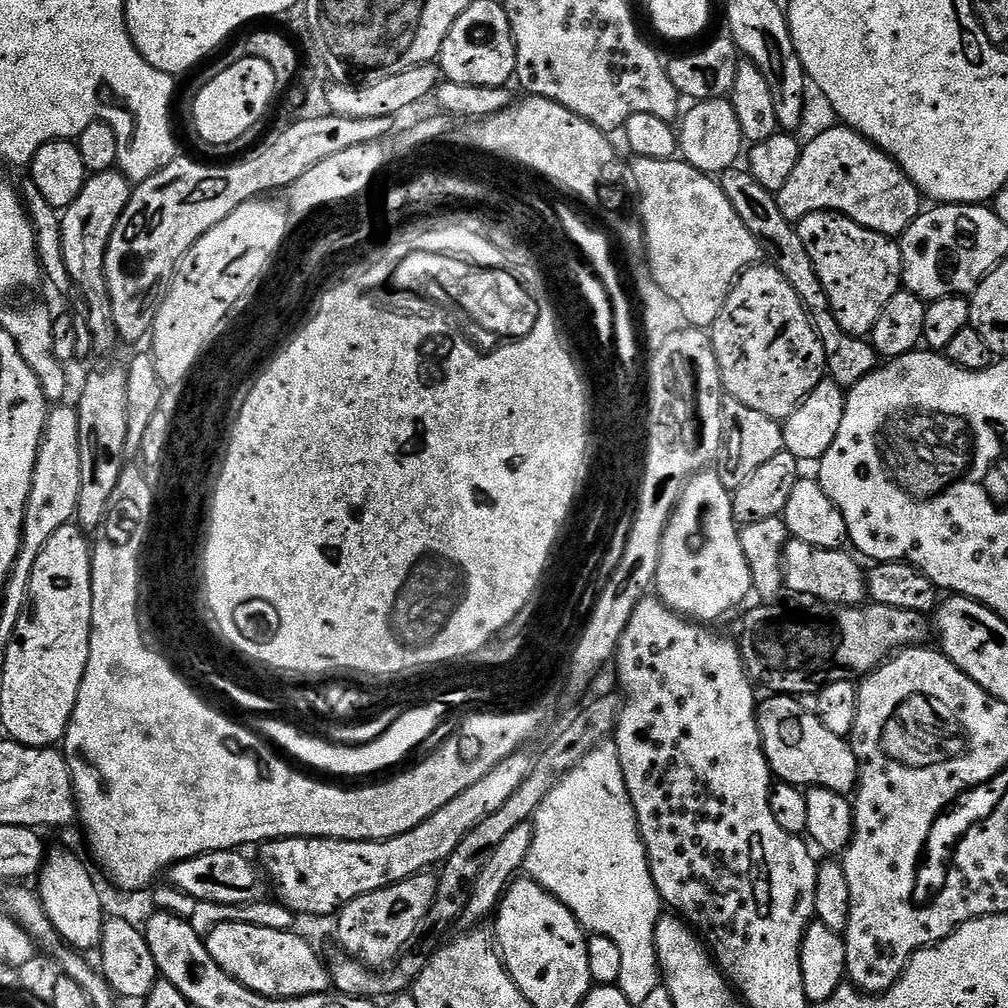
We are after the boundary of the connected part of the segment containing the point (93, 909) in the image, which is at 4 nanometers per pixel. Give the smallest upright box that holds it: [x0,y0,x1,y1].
[38,848,106,949]

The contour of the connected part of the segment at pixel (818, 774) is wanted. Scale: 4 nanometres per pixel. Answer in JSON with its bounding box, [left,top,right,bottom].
[758,694,860,797]

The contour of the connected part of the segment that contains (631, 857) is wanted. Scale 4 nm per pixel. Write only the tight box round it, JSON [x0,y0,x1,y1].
[523,743,662,1006]

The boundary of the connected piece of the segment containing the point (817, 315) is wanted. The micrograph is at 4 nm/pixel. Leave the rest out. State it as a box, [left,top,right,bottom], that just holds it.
[718,166,878,390]

